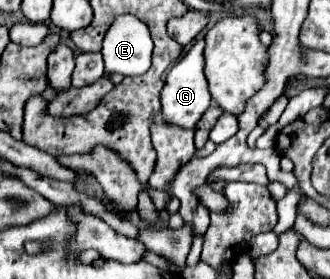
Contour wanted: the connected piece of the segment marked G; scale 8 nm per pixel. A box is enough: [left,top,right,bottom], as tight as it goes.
[162,40,210,130]

